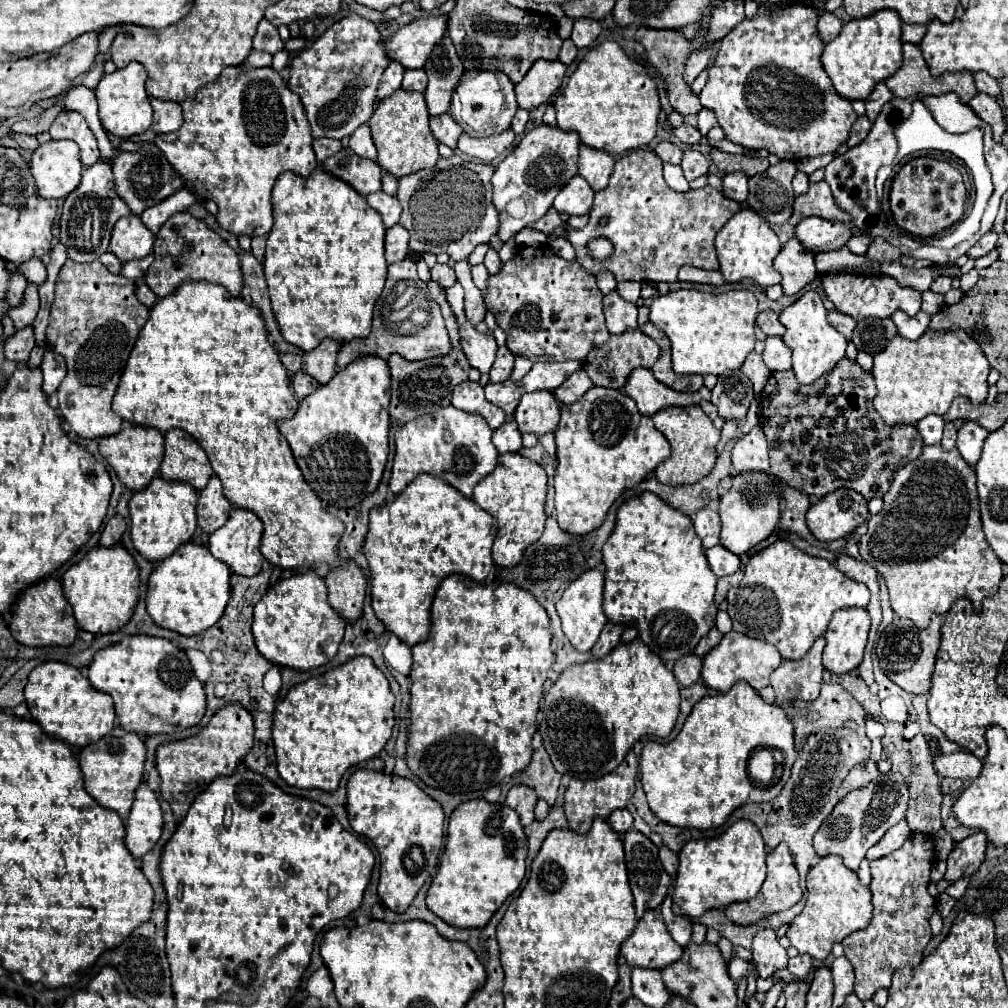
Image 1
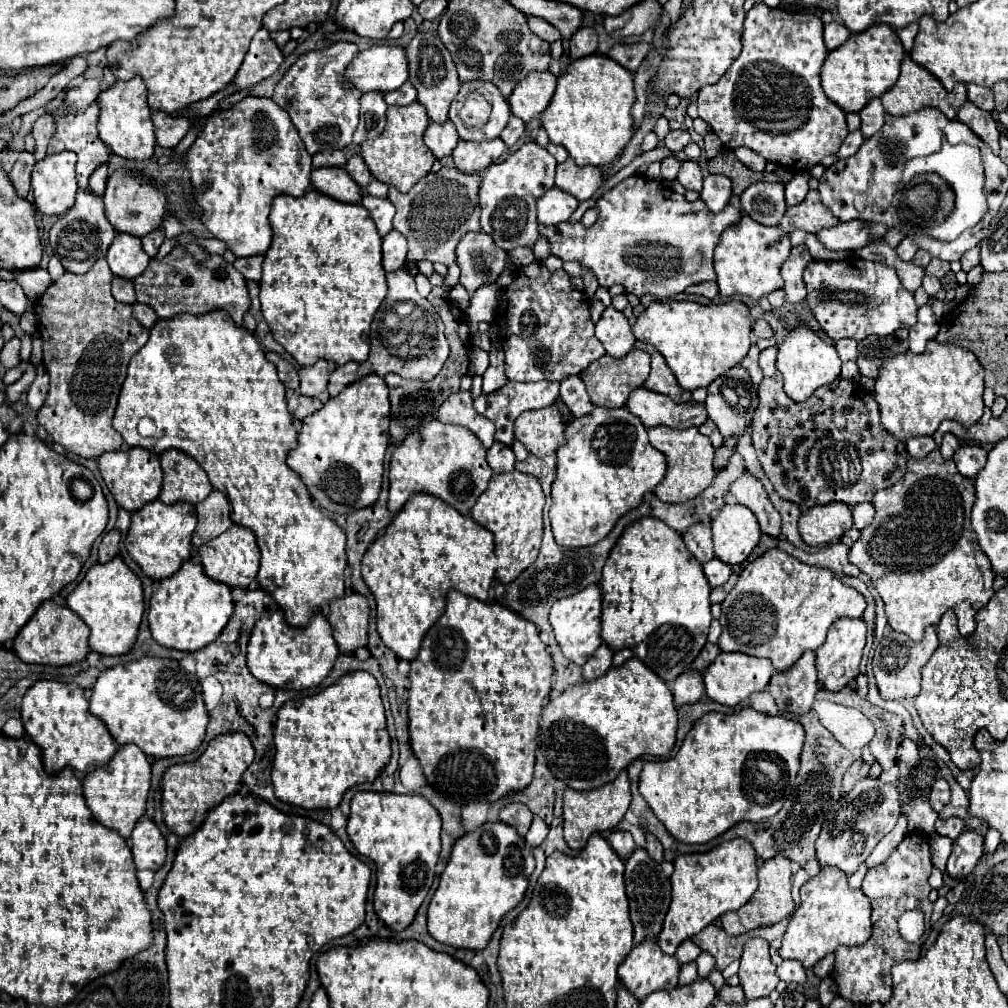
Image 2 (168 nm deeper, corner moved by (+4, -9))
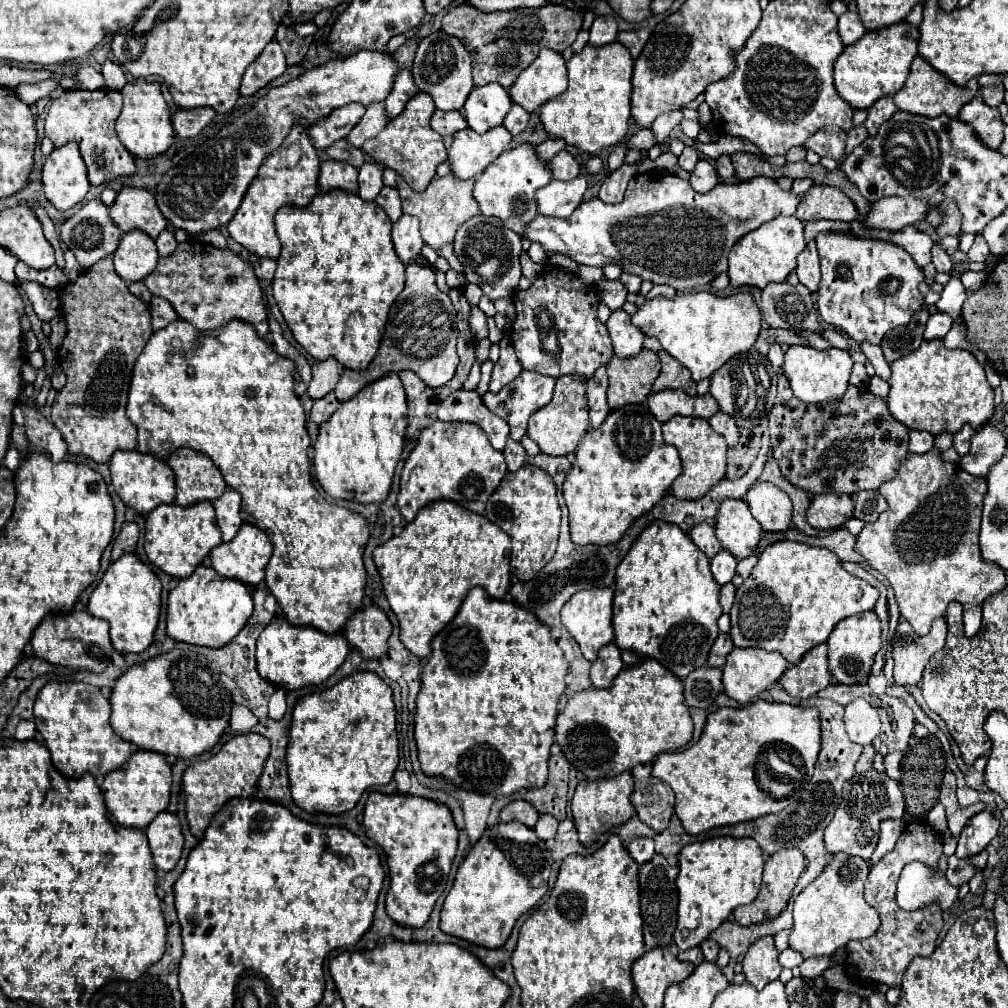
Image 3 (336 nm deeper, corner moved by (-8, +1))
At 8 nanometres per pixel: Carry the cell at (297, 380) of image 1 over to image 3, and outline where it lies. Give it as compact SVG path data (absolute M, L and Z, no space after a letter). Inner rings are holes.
M328 393L326 397L314 401L310 419L312 419L316 425L322 425L322 423L328 421L328 417L338 409L338 405L340 405L340 401L334 397L334 393Z

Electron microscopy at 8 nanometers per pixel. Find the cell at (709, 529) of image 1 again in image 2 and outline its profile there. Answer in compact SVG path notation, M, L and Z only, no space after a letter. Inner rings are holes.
M694 523L694 525L692 525L692 527L688 527L688 531L684 533L684 541L686 541L688 549L692 551L692 555L694 555L700 563L706 563L708 559L712 559L712 557L714 557L710 525Z

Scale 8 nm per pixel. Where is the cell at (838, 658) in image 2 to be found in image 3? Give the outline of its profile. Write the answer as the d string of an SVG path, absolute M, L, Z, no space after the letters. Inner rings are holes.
M864 611L860 615L846 617L828 637L828 667L832 677L842 685L856 685L866 683L868 673L872 669L874 657L882 645L880 641L880 621L874 611Z

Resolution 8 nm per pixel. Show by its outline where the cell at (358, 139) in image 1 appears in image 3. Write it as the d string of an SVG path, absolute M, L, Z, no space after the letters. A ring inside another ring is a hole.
M364 163L358 175L358 197L362 197L364 201L374 201L382 187L382 171L378 169L378 165Z

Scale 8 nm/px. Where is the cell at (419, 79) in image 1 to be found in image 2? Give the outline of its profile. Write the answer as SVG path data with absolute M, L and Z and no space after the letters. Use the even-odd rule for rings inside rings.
M406 81L400 89L386 93L386 103L388 105L410 105L416 101L416 89L412 87L410 81Z

